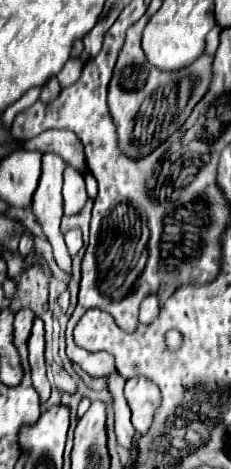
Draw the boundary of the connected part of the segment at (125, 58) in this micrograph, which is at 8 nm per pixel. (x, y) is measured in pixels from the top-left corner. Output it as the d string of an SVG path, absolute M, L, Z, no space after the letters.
M147 16L127 30L125 46L117 58L113 78L109 82L109 110L119 134L119 150L127 158L145 158L177 128L183 126L193 106L203 98L211 80L211 56L199 56L189 68L177 72L161 72L151 66L141 50L141 32Z

